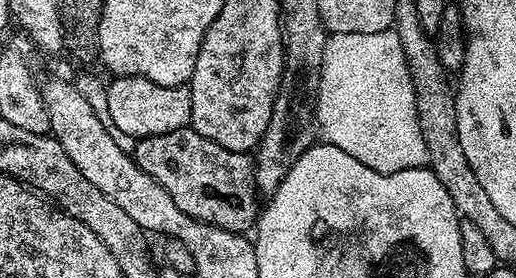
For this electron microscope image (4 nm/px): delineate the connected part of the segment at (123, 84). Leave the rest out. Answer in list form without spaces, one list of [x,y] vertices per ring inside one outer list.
[[[119,75],[109,80],[106,96],[109,126],[119,136],[131,135],[131,140],[137,141],[190,126],[192,97],[189,86],[156,85],[156,81],[148,81],[139,75]]]

